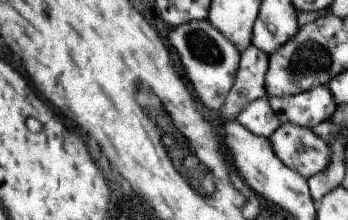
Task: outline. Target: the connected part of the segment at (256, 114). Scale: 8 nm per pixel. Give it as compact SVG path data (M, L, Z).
M266 97L250 101L249 105L245 105L235 120L239 125L242 125L253 133L253 135L261 137L271 137L273 131L279 127L280 121L275 117L273 111L269 107L269 102Z

